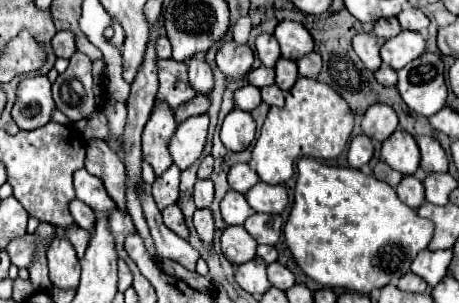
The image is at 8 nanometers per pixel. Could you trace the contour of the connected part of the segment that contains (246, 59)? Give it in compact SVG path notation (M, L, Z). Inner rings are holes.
M227 41L217 51L217 67L229 79L243 79L253 65L253 51L247 45L237 45L235 41Z

